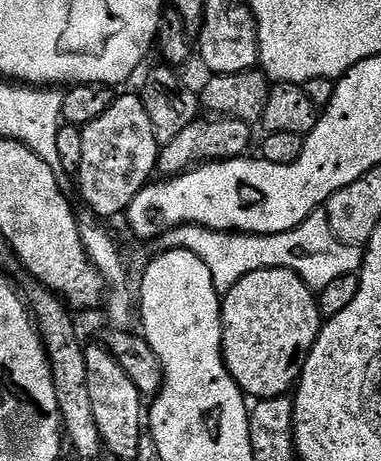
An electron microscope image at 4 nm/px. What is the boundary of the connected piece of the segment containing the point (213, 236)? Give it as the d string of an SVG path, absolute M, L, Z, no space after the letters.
M324 209L316 210L303 224L278 234L234 234L219 230L208 230L202 226L177 226L162 234L159 239L161 250L186 250L195 252L207 269L211 271L211 280L215 280L215 288L219 292L229 290L243 276L251 272L259 272L267 268L283 268L295 272L314 292L327 288L339 276L357 274L361 268L362 247L343 244L331 232L331 224L327 224Z

